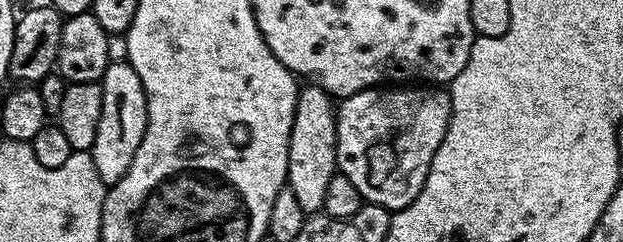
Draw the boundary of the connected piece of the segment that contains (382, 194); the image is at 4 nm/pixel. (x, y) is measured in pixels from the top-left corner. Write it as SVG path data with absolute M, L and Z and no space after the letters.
M376 86L366 88L357 94L346 97L338 105L335 113L335 129L337 130L337 158L335 159L338 171L345 174L345 178L349 178L349 182L353 182L353 186L357 186L357 190L361 190L364 201L368 204L380 204L382 208L388 210L398 210L409 206L409 202L413 202L413 198L417 198L417 194L421 190L421 186L425 186L425 178L429 174L429 166L433 162L433 154L437 154L437 146L441 146L441 142L447 133L447 127L451 121L451 94L446 87L443 86Z

